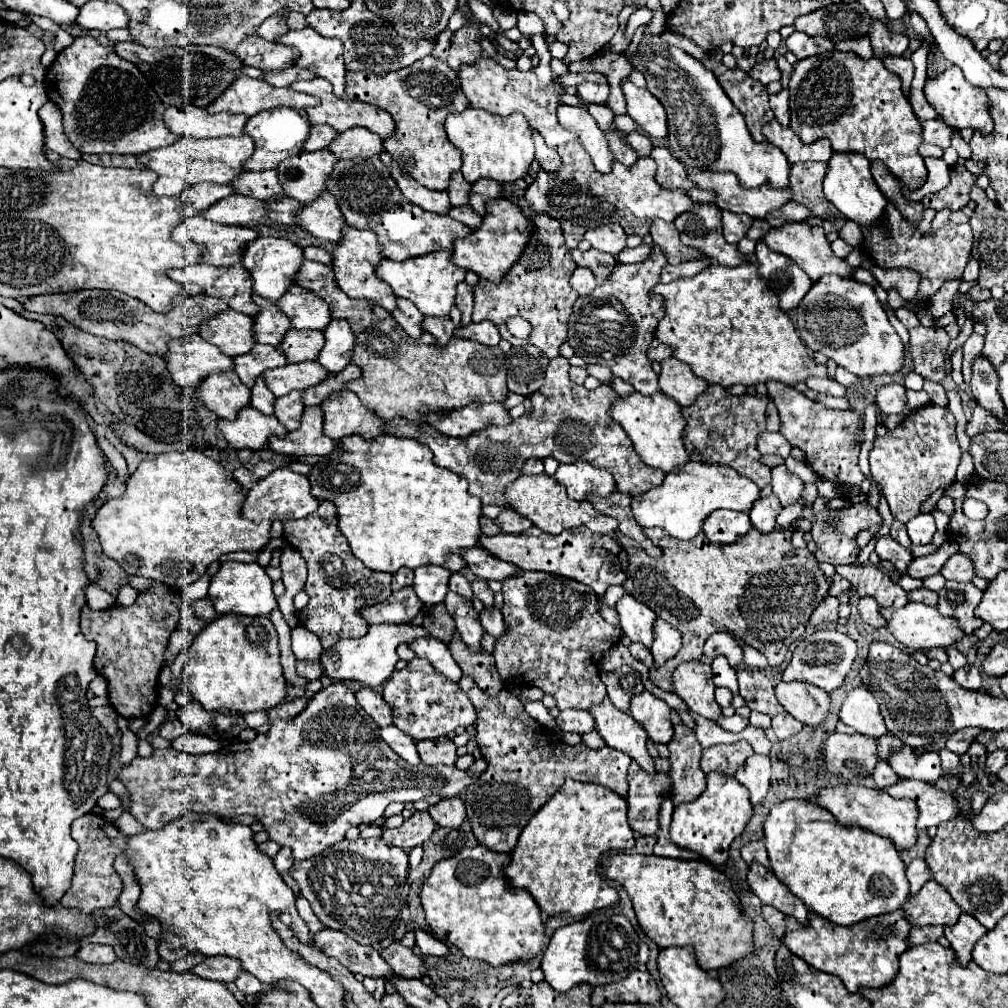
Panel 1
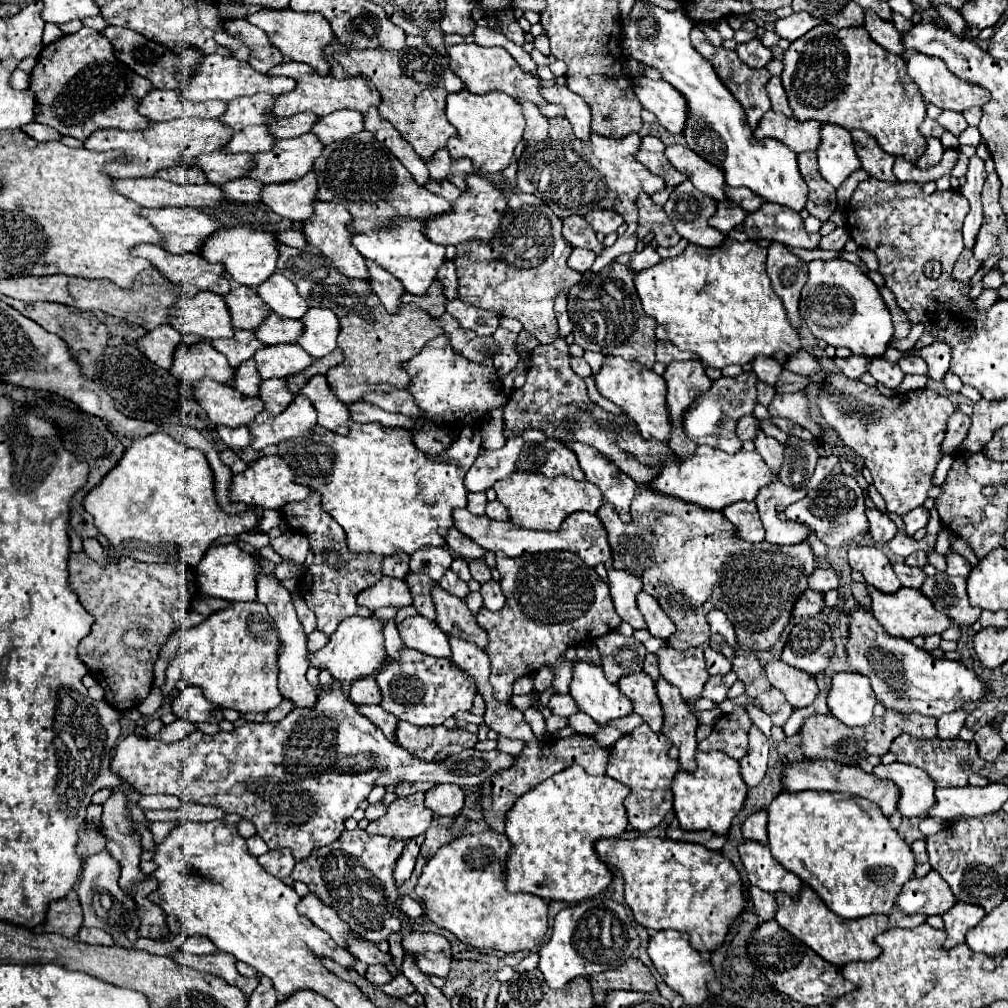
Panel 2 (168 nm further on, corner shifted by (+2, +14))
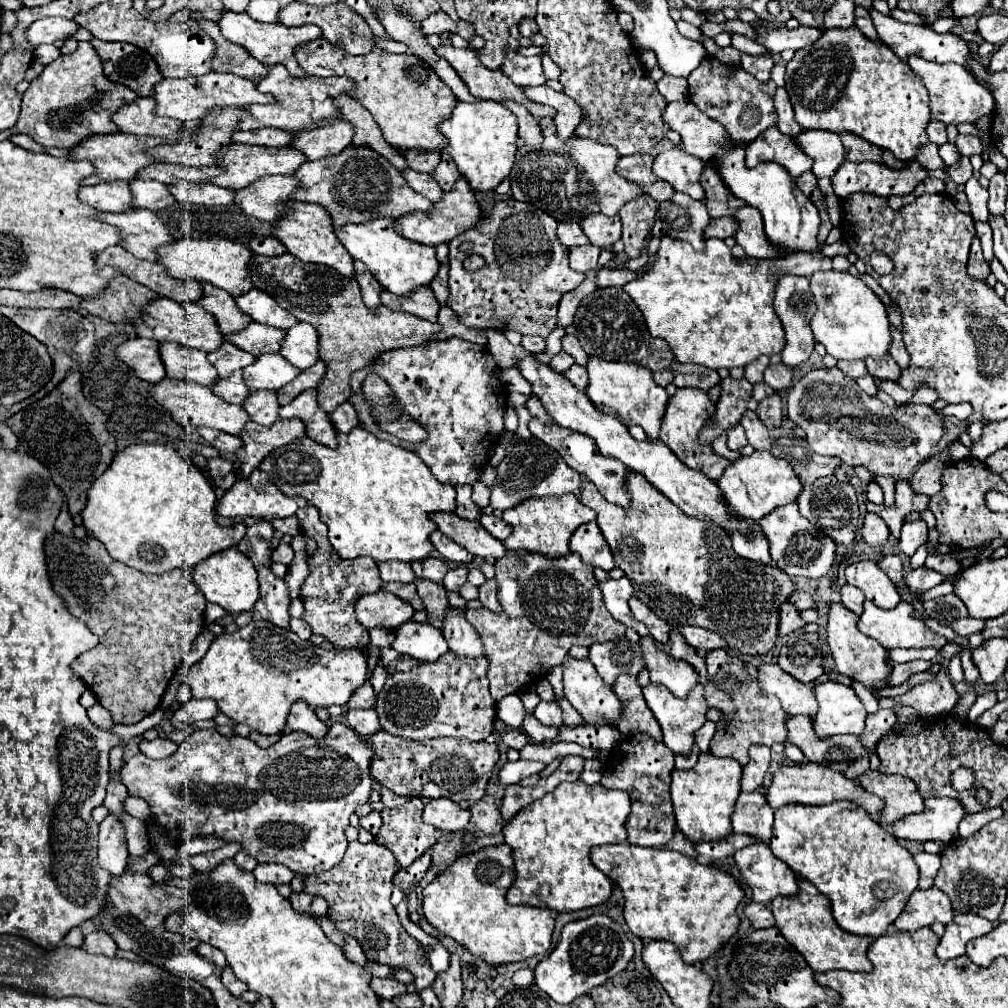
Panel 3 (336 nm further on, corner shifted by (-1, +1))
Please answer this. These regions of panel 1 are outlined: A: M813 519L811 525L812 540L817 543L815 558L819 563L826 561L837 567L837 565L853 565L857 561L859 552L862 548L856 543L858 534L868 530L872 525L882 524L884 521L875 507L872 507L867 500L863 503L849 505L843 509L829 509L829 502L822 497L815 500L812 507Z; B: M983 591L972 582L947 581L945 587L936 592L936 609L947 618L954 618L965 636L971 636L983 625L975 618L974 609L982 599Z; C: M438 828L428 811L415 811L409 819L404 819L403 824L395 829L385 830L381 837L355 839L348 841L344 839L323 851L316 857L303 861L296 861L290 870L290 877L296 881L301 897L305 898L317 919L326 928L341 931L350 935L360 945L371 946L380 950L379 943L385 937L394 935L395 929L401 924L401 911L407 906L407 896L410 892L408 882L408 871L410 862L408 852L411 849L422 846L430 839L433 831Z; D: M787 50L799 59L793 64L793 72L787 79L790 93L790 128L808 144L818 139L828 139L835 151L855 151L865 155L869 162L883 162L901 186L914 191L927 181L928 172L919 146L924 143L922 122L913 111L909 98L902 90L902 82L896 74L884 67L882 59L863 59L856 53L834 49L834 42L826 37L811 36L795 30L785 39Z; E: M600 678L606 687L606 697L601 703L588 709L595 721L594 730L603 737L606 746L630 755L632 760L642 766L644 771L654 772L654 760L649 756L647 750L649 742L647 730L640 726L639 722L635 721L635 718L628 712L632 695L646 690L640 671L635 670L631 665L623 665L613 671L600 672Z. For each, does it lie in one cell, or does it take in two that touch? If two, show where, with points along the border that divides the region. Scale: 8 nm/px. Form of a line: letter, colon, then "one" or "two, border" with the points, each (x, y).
A: one
B: one
C: two, border (381, 836), (389, 845), (398, 846), (407, 852)
D: two, border (834, 49), (824, 50), (799, 60)
E: two, border (607, 695), (607, 698), (617, 708), (627, 712)

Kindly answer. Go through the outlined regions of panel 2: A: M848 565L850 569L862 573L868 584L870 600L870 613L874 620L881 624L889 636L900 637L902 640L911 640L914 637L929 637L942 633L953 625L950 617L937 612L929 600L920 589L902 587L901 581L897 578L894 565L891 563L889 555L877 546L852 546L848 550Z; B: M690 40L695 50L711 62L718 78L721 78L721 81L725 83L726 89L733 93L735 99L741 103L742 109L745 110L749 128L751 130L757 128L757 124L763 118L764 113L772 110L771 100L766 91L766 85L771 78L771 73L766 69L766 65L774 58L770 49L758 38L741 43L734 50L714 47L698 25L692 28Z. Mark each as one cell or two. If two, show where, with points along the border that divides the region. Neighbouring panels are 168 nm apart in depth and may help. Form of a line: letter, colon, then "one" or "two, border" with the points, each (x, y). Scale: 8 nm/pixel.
A: two, border (868, 585), (870, 584), (883, 592), (889, 593), (895, 592), (902, 587)
B: two, border (734, 49), (736, 54), (747, 65), (757, 68), (765, 67)

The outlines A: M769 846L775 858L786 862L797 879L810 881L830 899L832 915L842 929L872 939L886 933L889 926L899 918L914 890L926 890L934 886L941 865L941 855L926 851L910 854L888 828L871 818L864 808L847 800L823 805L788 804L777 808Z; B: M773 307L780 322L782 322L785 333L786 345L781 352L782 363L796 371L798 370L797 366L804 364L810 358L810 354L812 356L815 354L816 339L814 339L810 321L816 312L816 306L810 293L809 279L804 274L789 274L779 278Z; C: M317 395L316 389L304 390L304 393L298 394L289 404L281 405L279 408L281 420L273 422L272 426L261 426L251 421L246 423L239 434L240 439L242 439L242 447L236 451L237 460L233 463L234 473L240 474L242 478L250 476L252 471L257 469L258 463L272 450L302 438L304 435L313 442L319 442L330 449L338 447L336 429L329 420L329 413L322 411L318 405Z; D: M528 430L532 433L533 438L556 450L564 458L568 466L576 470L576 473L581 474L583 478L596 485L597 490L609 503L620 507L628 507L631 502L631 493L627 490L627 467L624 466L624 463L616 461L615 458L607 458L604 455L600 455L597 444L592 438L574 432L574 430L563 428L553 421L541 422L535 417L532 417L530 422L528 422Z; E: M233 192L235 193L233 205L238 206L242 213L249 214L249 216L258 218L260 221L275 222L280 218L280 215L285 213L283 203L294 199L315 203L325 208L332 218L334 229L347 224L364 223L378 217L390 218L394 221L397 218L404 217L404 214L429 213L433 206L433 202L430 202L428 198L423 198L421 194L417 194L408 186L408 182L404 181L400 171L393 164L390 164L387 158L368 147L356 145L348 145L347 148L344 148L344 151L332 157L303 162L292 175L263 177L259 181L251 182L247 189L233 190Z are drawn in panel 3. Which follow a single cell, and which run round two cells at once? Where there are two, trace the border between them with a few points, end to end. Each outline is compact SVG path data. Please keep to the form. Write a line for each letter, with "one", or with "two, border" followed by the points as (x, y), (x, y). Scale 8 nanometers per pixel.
A: two, border (913, 855), (913, 860), (918, 868), (919, 888)
B: one
C: two, border (281, 419), (297, 417), (303, 423), (305, 434)
D: one
E: two, border (292, 175), (299, 183), (299, 186), (290, 194), (291, 198)

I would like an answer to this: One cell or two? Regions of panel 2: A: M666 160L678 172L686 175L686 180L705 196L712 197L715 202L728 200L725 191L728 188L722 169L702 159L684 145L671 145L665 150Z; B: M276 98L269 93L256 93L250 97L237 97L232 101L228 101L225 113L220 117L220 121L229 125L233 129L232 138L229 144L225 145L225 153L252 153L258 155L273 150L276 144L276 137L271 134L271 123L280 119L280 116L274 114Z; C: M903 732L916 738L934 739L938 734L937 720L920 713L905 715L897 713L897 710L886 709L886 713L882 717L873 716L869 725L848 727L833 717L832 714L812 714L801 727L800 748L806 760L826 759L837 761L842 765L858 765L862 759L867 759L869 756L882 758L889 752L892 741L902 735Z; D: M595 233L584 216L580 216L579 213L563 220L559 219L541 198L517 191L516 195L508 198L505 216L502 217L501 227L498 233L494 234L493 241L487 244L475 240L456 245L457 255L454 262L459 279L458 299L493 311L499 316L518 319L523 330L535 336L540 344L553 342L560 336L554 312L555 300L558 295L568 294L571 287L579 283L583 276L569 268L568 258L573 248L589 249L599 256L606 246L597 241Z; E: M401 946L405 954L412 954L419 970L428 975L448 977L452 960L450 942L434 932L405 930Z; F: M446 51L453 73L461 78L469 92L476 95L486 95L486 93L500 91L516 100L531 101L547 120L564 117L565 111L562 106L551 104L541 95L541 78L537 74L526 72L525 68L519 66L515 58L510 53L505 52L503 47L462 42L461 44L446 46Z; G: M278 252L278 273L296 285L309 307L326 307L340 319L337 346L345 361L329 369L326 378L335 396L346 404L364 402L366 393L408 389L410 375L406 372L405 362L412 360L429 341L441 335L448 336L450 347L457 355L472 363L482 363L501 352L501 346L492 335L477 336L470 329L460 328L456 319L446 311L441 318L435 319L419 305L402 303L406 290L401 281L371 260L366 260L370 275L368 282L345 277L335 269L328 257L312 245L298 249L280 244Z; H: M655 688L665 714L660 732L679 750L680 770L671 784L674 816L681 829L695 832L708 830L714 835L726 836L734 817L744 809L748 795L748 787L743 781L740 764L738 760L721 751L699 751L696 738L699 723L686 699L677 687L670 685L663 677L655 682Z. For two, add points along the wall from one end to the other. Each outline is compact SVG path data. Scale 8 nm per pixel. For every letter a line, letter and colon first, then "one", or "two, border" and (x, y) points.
A: one
B: one
C: one
D: two, border (562, 220), (561, 234), (574, 247)
E: one
F: one
G: two, border (368, 282), (372, 291), (390, 313), (395, 314), (402, 303)
H: two, border (698, 750), (694, 757), (696, 763), (694, 770), (680, 770)

